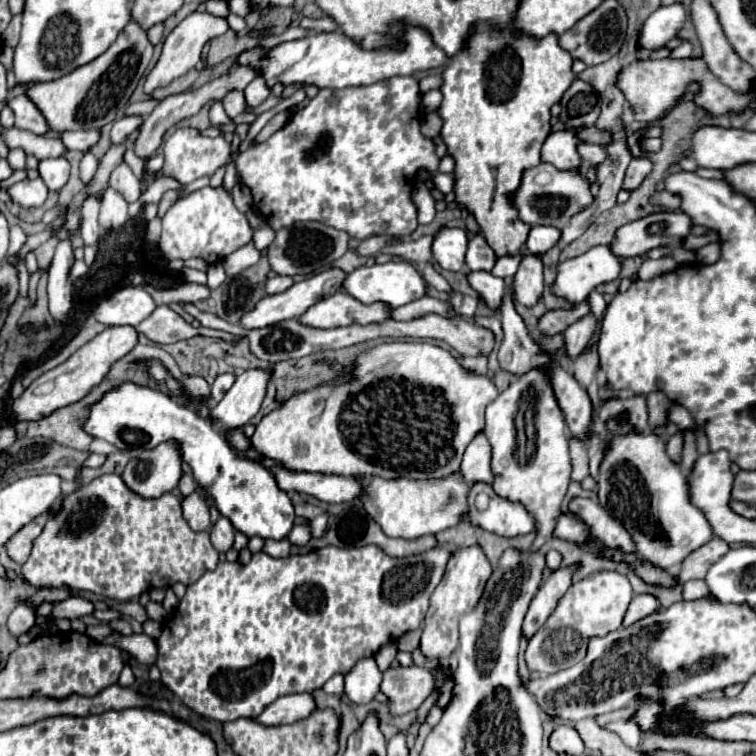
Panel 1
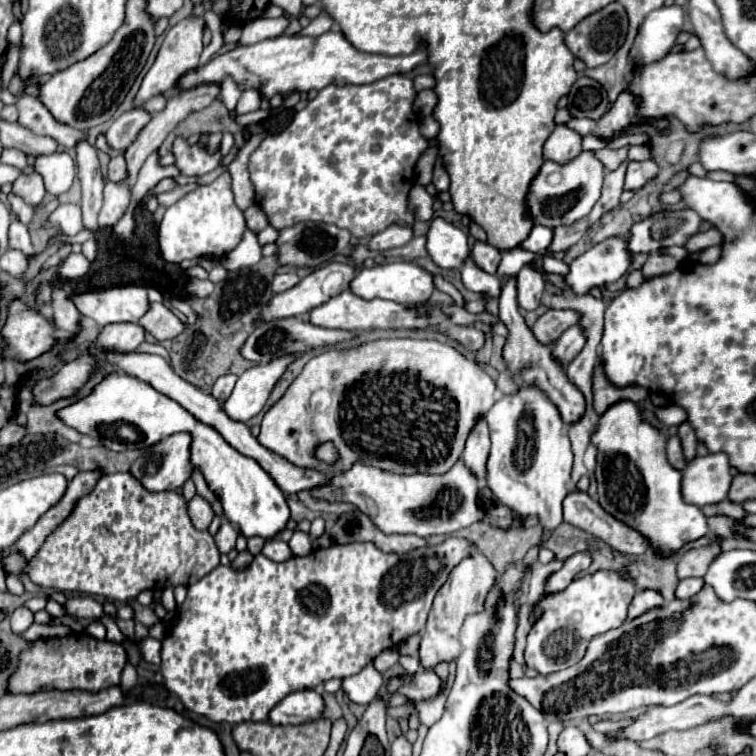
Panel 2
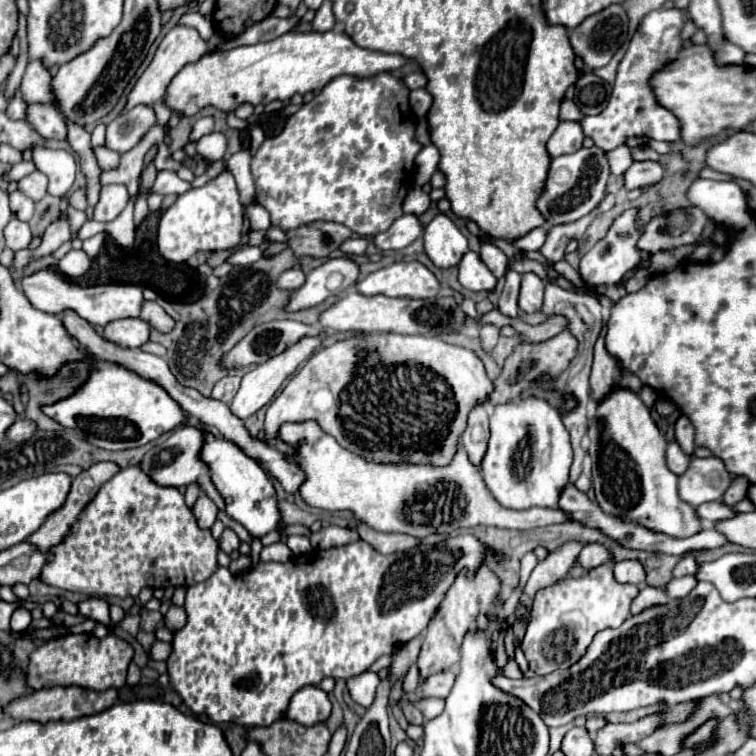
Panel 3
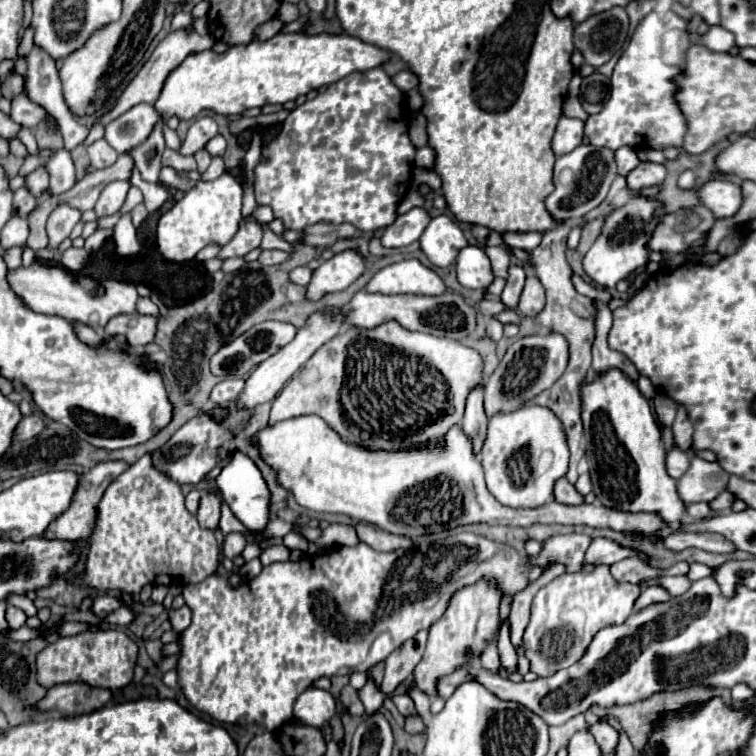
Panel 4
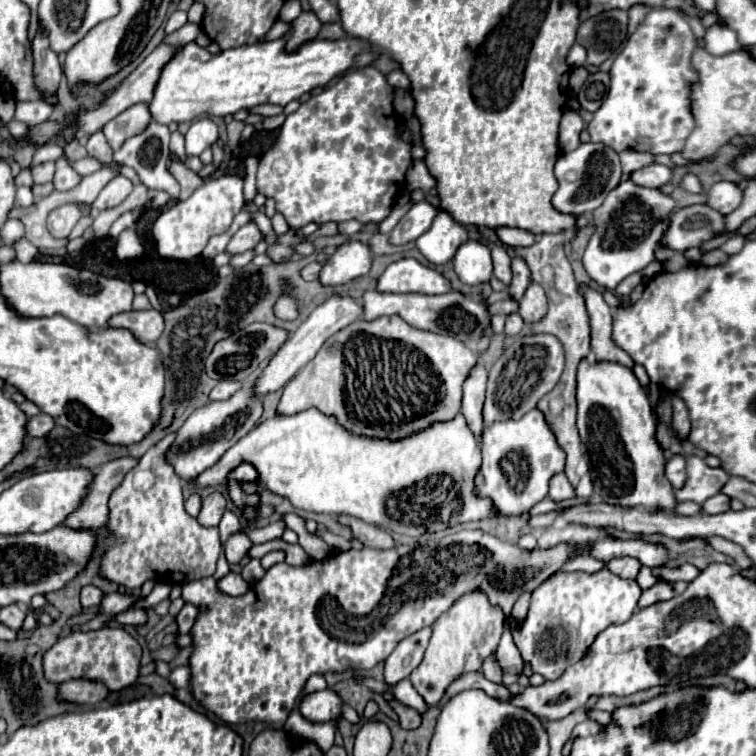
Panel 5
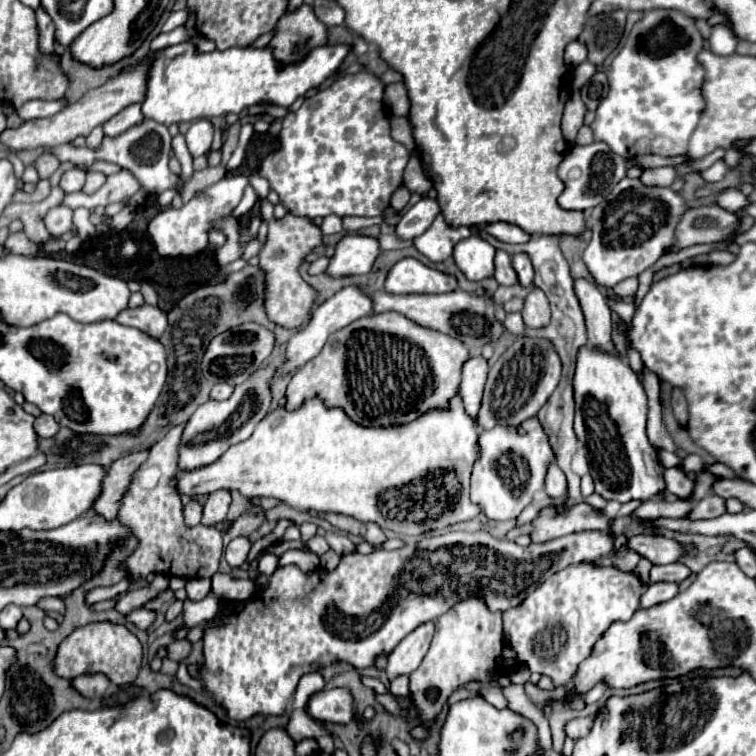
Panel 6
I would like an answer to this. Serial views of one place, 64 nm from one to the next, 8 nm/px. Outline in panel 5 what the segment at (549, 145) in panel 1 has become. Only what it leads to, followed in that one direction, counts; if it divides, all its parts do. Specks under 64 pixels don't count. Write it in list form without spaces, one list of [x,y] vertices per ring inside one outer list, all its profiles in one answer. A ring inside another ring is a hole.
[[[568,108],[562,116],[562,122],[560,122],[560,134],[558,134],[558,142],[560,142],[560,148],[564,152],[570,152],[574,148],[580,146],[580,132],[584,128],[584,120],[580,116],[578,110],[574,108]]]

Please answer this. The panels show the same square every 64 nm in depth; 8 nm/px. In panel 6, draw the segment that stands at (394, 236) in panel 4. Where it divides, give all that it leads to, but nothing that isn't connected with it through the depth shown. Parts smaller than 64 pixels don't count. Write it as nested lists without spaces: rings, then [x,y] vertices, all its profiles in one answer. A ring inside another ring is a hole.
[[[422,196],[414,206],[408,208],[408,212],[400,218],[400,222],[396,224],[396,234],[402,240],[412,240],[416,236],[420,236],[422,232],[428,230],[428,226],[432,224],[432,220],[440,214],[440,204],[438,200],[426,198]]]

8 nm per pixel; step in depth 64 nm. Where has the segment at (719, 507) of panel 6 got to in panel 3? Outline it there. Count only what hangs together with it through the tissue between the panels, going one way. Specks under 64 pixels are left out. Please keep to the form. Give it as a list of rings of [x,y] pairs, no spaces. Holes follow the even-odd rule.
[[[734,478],[734,482],[730,484],[730,488],[724,492],[722,502],[724,502],[724,504],[728,504],[728,506],[734,506],[736,502],[744,500],[746,490],[748,490],[748,484],[750,484],[750,482],[748,482],[746,478]]]

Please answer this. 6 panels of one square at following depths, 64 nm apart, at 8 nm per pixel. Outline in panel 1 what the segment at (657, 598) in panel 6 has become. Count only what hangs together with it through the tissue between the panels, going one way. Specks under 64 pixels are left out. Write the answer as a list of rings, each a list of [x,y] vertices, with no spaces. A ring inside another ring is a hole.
[[[638,594],[638,596],[632,598],[632,602],[628,606],[628,612],[624,616],[624,626],[630,626],[636,620],[640,620],[640,618],[644,618],[644,616],[656,612],[656,610],[660,610],[660,602],[658,602],[656,596],[652,596],[652,594]]]

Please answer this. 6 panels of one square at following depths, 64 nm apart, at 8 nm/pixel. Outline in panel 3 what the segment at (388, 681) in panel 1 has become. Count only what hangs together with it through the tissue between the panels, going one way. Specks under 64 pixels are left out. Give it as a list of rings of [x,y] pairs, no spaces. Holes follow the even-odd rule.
[[[448,670],[448,672],[440,672],[430,676],[428,680],[420,682],[420,692],[418,698],[430,698],[430,696],[438,696],[438,698],[446,698],[452,684],[456,680],[456,672]]]

